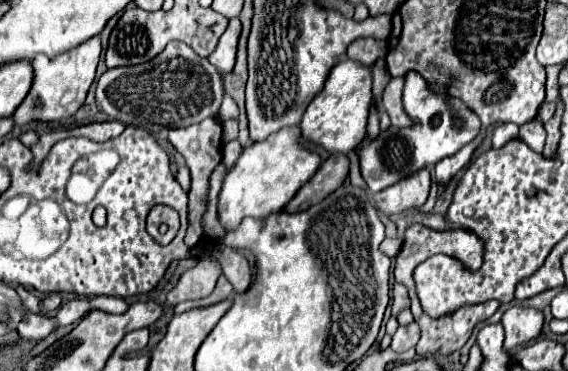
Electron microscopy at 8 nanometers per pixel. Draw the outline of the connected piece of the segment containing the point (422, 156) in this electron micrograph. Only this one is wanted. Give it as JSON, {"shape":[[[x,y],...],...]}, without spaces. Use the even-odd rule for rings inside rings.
{"shape":[[[410,70],[404,76],[404,80],[406,82],[404,82],[402,104],[404,104],[404,112],[414,124],[408,128],[390,126],[386,132],[380,132],[374,140],[370,140],[366,146],[358,150],[362,178],[368,184],[368,190],[374,194],[400,182],[410,174],[416,174],[424,168],[432,168],[442,158],[454,156],[460,148],[476,140],[482,128],[480,118],[470,108],[466,108],[458,98],[446,102],[442,96],[430,92],[424,78],[418,72]],[[454,116],[462,116],[464,120],[462,128],[454,128]]]}

